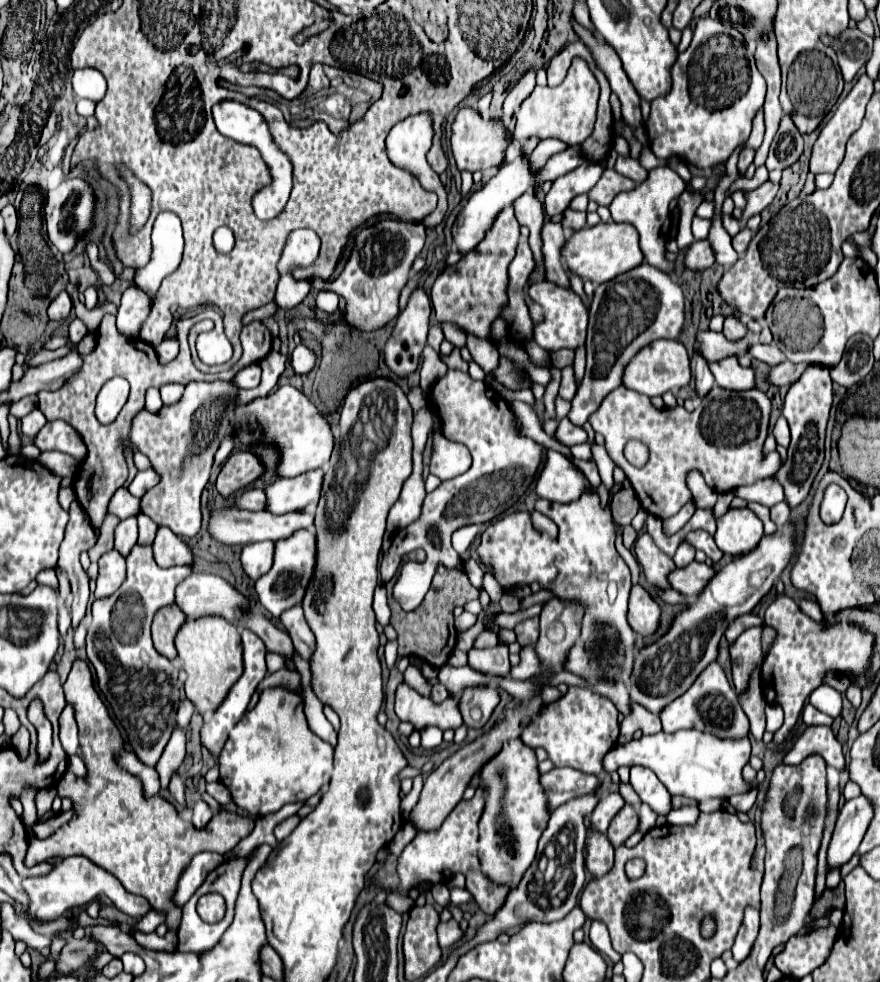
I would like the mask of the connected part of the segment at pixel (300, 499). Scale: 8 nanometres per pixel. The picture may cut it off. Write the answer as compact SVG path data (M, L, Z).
M312 470L294 478L278 478L266 486L268 508L272 514L286 514L294 510L314 508L320 498L324 472Z

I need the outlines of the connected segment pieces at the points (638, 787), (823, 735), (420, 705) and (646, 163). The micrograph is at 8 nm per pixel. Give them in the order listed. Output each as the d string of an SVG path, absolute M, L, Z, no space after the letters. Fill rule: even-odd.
M634 766L630 770L630 784L634 786L640 800L650 804L652 810L656 810L658 814L670 812L670 792L664 788L664 784L660 784L660 780L656 780L654 772L648 772L648 768Z
M810 726L792 746L792 750L784 756L784 764L800 764L804 758L820 754L828 766L836 770L844 770L844 754L842 748L838 748L838 740L834 736L831 727L828 726Z
M402 682L396 690L396 714L400 720L416 724L416 730L426 726L455 730L463 724L459 700L446 698L442 704L434 704L430 698L420 696L406 682Z
M644 146L642 156L640 156L640 164L642 164L646 170L652 170L652 168L656 168L656 166L668 166L668 160L656 158L656 156L650 152L650 148Z

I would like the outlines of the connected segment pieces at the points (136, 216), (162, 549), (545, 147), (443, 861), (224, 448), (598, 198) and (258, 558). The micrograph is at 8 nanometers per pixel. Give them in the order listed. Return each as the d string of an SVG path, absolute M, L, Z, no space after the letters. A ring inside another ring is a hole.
M126 168L120 170L132 188L132 230L138 230L144 226L150 214L150 190L142 182L138 182Z
M164 526L158 528L152 550L158 566L162 568L176 566L176 564L192 564L192 552L188 544L180 536L176 536L170 528Z
M548 138L548 140L542 140L536 150L532 152L532 168L540 168L540 164L544 164L544 160L548 160L548 156L554 156L554 154L560 154L564 152L568 146L560 140L554 140L554 138Z
M478 788L476 796L468 802L460 802L444 820L444 824L434 832L418 832L416 838L404 848L404 852L398 858L398 874L400 874L400 890L394 890L388 894L386 904L392 906L396 912L406 912L412 908L412 900L406 896L410 886L416 886L420 880L428 880L432 884L446 884L456 872L462 872L466 876L466 888L476 898L480 910L486 914L494 914L506 898L508 888L492 884L480 870L480 862L476 856L478 850L478 820L484 808L484 792Z
M232 431L230 434L226 436L223 442L220 444L215 457L214 457L214 465L223 464L228 457L231 455L231 451L234 448L234 432Z
M604 170L602 178L598 180L598 184L588 192L590 200L598 202L600 206L610 206L610 202L614 200L616 194L620 192L630 192L632 188L636 188L638 182L628 180L626 176L620 176L616 170Z
M264 540L264 542L254 542L254 544L244 546L242 566L252 580L258 580L262 574L266 574L270 570L274 544L276 542L272 542L272 540Z

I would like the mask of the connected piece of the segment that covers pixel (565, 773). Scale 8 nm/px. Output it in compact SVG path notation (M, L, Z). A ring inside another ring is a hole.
M554 768L548 774L542 774L540 782L548 794L548 806L552 810L574 796L588 796L600 786L598 776L584 774L574 768Z

